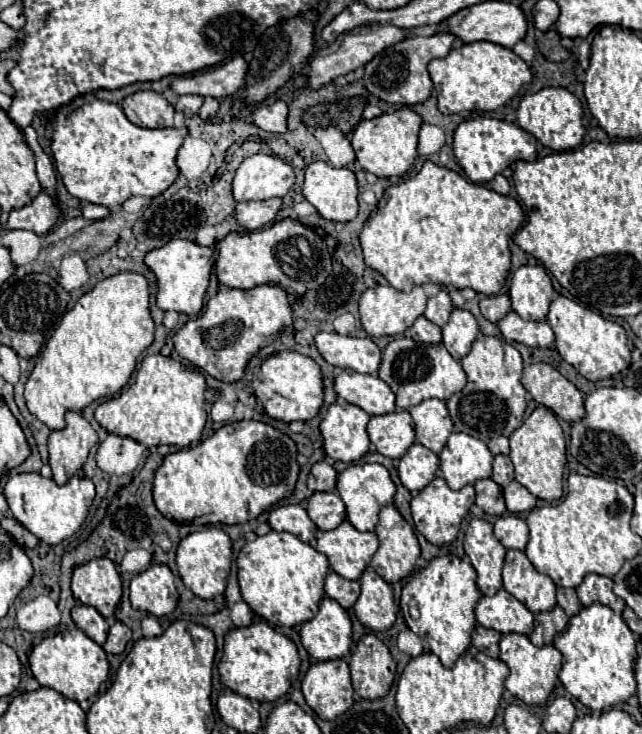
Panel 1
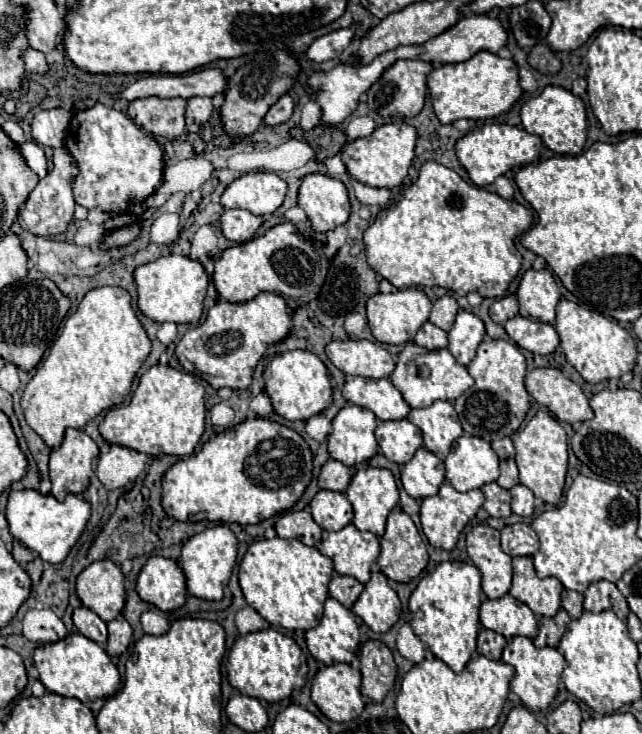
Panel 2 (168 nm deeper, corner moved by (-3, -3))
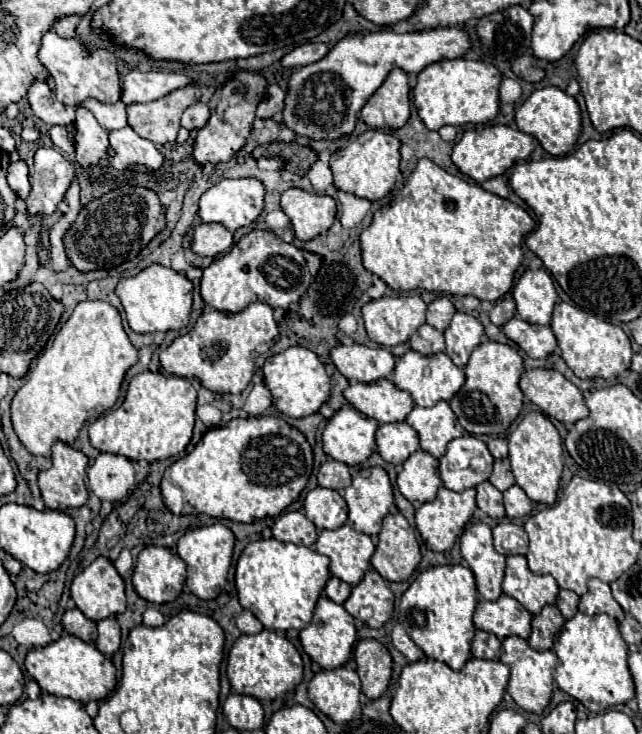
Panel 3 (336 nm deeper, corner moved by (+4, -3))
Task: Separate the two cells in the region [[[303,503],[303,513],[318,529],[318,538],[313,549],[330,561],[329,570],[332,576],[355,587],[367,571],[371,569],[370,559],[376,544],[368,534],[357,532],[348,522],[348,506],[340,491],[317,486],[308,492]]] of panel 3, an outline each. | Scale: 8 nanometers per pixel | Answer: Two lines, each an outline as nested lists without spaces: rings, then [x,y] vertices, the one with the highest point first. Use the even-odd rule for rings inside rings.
[[[317,486],[308,492],[302,503],[303,513],[319,532],[335,530],[348,522],[348,506],[340,491]]]
[[[349,522],[335,530],[318,533],[313,549],[330,561],[332,576],[355,587],[371,569],[370,559],[376,544],[368,534],[357,532]]]

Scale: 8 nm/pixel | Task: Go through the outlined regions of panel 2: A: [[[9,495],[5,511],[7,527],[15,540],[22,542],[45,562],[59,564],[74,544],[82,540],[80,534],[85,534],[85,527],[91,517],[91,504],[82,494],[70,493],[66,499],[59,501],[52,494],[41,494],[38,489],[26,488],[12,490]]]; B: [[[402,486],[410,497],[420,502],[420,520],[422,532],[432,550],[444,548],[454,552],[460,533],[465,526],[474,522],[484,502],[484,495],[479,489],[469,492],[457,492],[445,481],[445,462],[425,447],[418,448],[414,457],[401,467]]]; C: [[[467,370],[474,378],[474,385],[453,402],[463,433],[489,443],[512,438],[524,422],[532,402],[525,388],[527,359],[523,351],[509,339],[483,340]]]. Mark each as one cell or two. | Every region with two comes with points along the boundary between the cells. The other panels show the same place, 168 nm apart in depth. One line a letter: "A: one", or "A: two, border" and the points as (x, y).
A: one
B: two, border (445, 481), (436, 492), (427, 495), (420, 502)
C: one

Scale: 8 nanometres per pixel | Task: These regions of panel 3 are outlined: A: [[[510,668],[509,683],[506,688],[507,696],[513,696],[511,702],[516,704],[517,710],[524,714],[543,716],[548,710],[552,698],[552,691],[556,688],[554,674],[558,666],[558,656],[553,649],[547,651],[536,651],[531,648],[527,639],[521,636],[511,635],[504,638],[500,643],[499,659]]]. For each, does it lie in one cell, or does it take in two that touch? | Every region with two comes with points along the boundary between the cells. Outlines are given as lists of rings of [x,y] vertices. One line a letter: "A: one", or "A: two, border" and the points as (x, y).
A: one

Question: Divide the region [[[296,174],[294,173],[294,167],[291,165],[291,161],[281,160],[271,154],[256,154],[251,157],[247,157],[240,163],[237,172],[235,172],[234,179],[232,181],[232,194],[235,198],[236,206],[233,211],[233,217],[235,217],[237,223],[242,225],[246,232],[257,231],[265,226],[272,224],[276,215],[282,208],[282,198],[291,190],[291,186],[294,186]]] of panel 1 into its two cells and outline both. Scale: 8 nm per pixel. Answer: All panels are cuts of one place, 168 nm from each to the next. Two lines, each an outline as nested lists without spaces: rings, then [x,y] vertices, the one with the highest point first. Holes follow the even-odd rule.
[[[256,154],[240,163],[232,181],[236,202],[284,198],[294,186],[296,174],[291,161],[271,154]]]
[[[282,198],[236,202],[233,217],[245,228],[246,232],[257,231],[272,224],[281,208]]]

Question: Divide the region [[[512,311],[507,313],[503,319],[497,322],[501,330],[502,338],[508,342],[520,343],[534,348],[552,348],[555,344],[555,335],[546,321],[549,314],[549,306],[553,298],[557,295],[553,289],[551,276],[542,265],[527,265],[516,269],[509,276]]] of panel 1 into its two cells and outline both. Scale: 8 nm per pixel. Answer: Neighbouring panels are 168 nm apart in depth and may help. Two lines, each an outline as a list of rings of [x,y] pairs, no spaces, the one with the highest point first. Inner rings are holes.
[[[523,264],[509,279],[512,310],[526,321],[546,320],[550,303],[557,293],[545,267]]]
[[[512,310],[497,325],[508,342],[542,349],[554,347],[555,335],[546,320],[526,321]]]

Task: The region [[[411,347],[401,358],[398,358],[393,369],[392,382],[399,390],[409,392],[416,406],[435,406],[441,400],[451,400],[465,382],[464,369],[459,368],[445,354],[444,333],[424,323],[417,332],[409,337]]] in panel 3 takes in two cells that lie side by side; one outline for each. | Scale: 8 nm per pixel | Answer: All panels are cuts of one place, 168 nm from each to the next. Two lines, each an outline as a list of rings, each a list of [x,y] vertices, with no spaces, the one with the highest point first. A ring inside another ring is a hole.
[[[427,323],[422,324],[417,332],[409,337],[408,345],[411,349],[423,355],[444,352],[446,347],[444,333],[435,330],[435,328],[432,328]]]
[[[410,349],[398,358],[393,369],[392,382],[399,390],[409,392],[416,406],[435,406],[441,400],[451,400],[465,382],[464,369],[459,368],[445,352],[423,355]]]

